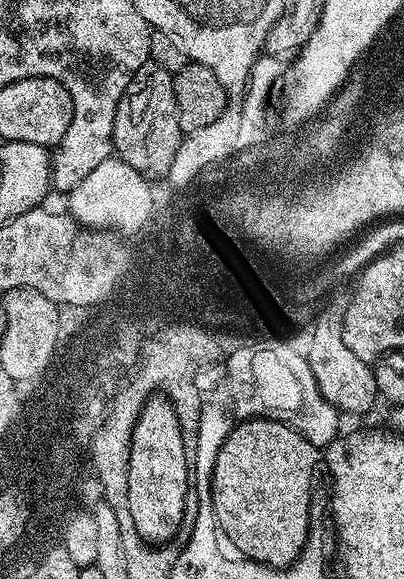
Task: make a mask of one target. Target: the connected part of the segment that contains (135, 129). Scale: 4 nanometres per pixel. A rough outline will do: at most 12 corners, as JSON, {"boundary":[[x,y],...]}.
{"boundary":[[149,60],[117,104],[114,153],[163,180],[184,137],[175,79]]}

